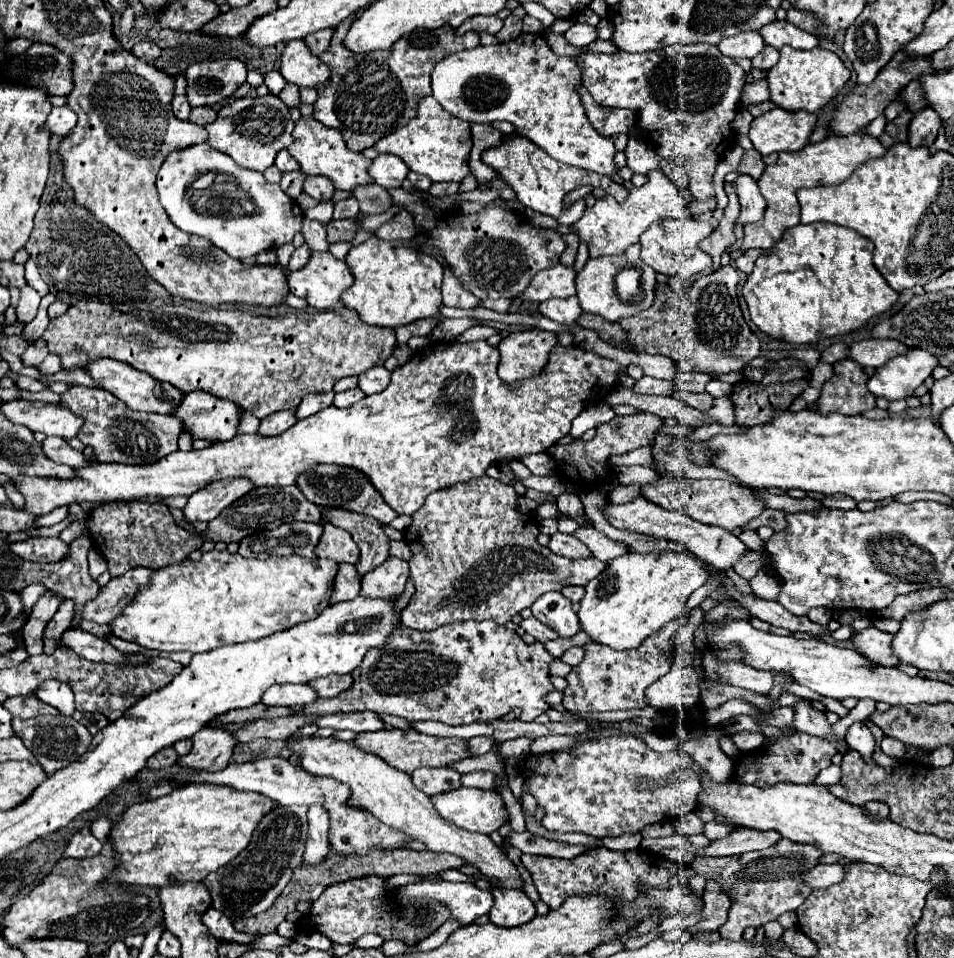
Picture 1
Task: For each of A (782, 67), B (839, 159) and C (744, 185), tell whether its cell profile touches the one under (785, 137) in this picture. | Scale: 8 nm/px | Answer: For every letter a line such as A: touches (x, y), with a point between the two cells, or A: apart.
A: touches (797, 110)
B: touches (794, 150)
C: apart

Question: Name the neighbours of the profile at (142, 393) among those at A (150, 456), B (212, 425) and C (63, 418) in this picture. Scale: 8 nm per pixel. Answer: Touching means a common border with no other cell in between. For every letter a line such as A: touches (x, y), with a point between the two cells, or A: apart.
A: touches (131, 408)
B: touches (180, 404)
C: apart

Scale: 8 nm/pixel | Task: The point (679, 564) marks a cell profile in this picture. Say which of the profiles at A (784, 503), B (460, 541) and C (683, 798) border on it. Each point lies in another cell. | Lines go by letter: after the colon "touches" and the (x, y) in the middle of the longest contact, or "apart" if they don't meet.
A: apart
B: touches (596, 576)
C: apart

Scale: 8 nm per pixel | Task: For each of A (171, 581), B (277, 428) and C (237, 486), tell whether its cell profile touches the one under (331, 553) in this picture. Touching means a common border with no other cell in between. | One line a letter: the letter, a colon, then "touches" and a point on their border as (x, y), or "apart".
A: touches (328, 558)
B: apart
C: apart

